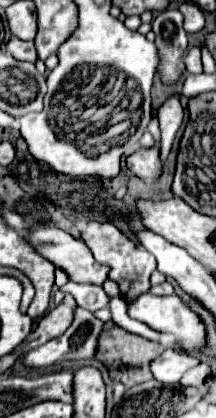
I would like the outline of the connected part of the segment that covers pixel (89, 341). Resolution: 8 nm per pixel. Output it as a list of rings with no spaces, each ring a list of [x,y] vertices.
[[[76,308],[72,326],[58,338],[30,350],[24,354],[24,364],[28,368],[46,370],[50,366],[68,360],[88,360],[94,358],[98,336],[102,332],[102,320],[98,320],[90,310]]]

